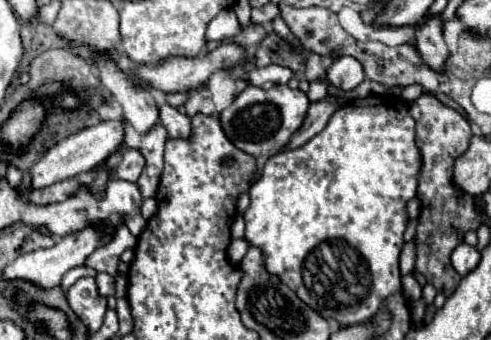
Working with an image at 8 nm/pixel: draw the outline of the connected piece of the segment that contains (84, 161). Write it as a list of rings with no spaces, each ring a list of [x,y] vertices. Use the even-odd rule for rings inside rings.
[[[102,121],[94,127],[86,127],[76,135],[56,143],[34,167],[32,167],[32,189],[40,189],[52,185],[56,181],[64,181],[76,177],[84,171],[90,171],[104,163],[112,153],[116,153],[124,145],[124,121]]]

